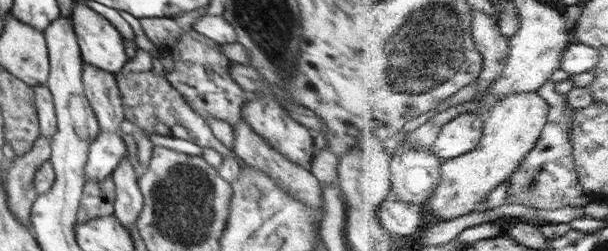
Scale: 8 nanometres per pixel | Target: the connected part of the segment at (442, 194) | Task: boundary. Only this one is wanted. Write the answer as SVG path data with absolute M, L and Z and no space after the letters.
M539 92L513 93L499 99L488 112L485 137L481 145L460 158L444 161L442 181L427 208L443 221L463 217L476 211L492 191L496 191L504 181L514 177L522 162L541 141L549 122L549 100Z

